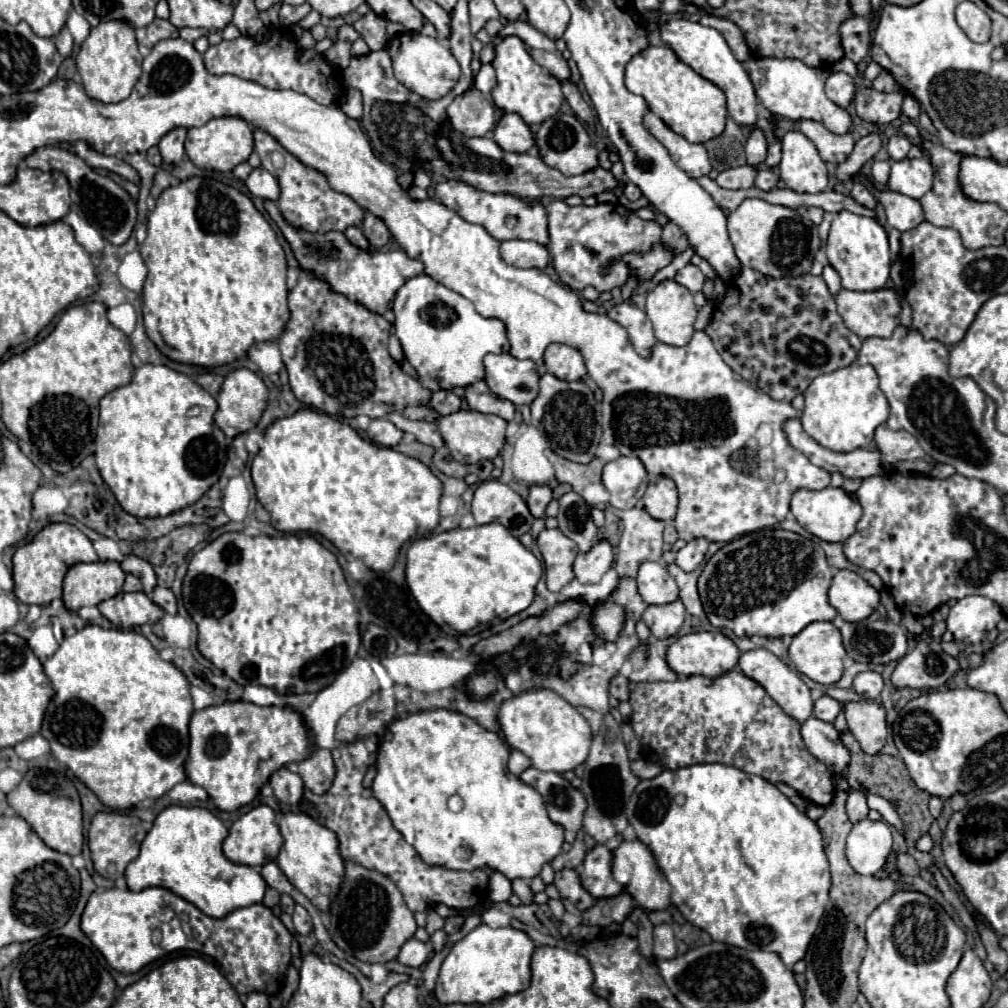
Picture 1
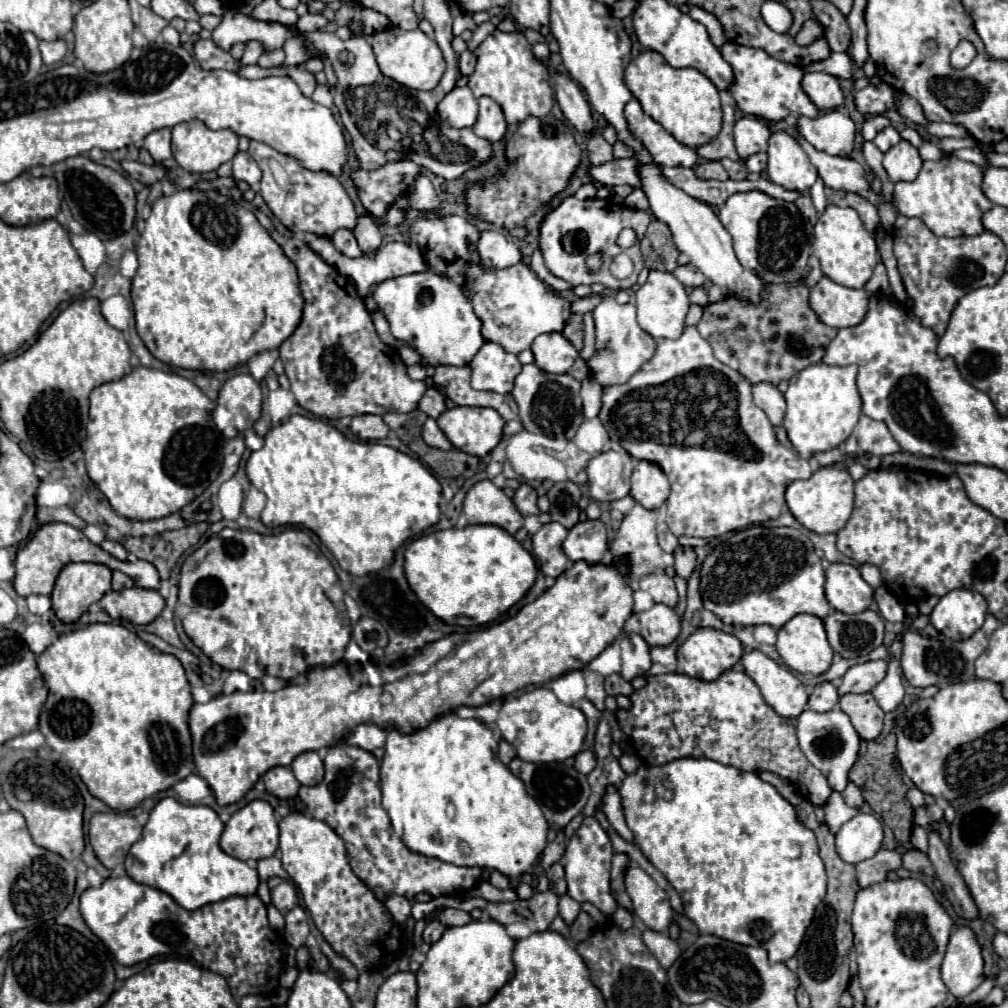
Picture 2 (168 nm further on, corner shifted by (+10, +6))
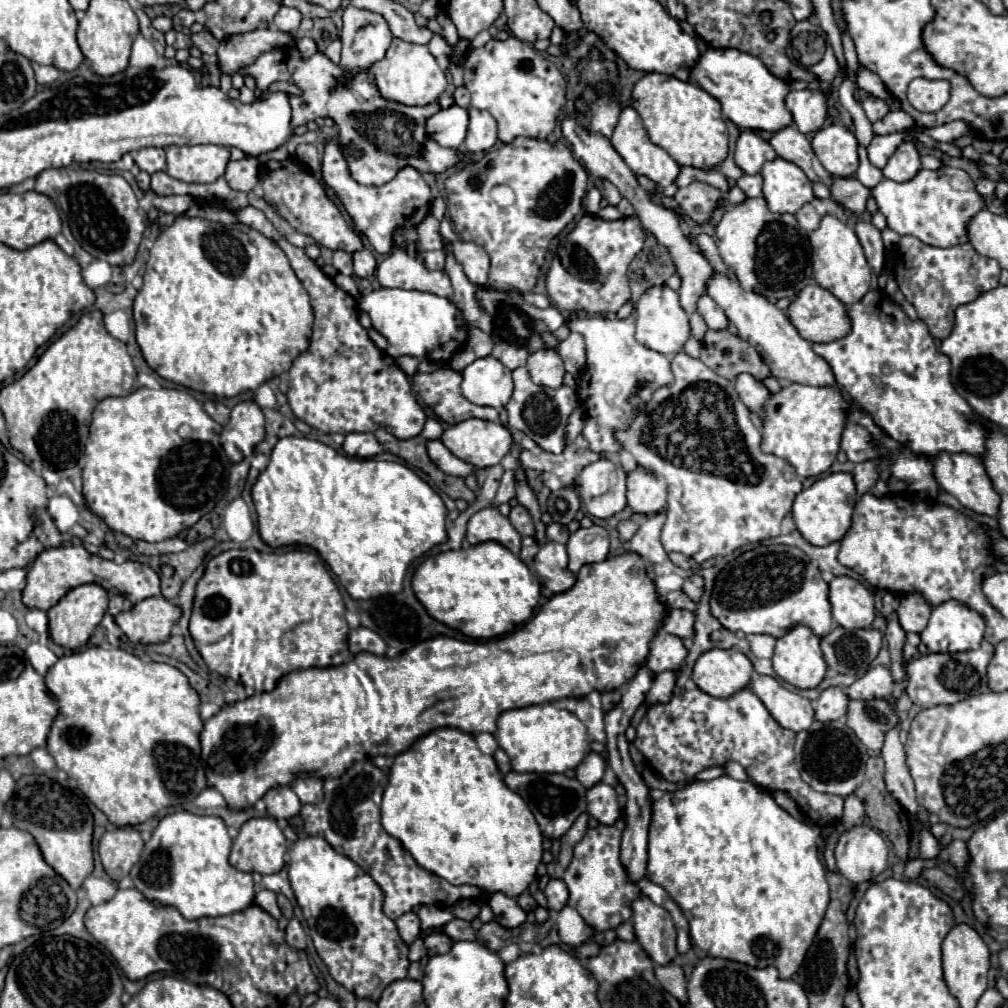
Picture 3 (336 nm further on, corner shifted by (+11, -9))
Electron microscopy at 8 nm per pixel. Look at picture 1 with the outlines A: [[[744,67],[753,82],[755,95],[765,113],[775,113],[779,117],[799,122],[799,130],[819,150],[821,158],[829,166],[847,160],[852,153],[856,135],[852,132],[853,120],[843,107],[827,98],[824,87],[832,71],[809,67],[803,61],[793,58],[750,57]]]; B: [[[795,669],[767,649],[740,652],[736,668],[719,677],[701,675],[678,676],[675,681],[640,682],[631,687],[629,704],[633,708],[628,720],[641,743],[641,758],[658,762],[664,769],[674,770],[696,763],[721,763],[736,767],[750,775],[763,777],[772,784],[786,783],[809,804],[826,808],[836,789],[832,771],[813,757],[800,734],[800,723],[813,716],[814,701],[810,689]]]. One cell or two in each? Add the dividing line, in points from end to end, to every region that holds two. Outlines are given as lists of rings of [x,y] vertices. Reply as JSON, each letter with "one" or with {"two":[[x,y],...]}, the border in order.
{"A":{"two":[[800,122],[803,118],[806,118],[820,122],[836,134],[851,132]]},"B":{"two":[[736,668],[752,678],[787,714],[799,723]]}}

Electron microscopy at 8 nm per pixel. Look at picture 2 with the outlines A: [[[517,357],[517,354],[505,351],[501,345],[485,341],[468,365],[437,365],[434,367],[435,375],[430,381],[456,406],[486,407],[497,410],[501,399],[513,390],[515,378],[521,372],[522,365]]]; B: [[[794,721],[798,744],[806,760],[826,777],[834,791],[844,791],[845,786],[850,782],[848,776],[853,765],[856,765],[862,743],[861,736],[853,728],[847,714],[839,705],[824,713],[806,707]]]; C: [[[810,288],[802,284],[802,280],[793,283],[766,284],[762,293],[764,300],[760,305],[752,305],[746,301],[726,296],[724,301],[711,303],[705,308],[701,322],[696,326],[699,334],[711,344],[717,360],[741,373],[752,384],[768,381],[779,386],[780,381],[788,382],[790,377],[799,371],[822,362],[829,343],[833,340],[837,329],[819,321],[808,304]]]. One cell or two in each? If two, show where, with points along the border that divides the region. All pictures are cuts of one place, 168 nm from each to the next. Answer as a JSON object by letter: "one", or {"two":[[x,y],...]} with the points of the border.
{"A":{"two":[[468,365],[470,372],[469,383],[474,388],[497,392],[503,396]]},"B":"one","C":"one"}

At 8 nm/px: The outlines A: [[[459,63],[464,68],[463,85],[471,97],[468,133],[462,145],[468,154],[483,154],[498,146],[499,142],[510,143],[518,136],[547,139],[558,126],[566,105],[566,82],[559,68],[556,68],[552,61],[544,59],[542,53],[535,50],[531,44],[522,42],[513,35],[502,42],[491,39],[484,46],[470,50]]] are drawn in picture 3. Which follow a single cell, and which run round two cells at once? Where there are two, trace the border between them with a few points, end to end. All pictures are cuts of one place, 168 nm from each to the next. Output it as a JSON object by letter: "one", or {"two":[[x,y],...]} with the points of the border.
{"A":{"two":[[469,107],[485,109],[493,117],[499,141]]}}

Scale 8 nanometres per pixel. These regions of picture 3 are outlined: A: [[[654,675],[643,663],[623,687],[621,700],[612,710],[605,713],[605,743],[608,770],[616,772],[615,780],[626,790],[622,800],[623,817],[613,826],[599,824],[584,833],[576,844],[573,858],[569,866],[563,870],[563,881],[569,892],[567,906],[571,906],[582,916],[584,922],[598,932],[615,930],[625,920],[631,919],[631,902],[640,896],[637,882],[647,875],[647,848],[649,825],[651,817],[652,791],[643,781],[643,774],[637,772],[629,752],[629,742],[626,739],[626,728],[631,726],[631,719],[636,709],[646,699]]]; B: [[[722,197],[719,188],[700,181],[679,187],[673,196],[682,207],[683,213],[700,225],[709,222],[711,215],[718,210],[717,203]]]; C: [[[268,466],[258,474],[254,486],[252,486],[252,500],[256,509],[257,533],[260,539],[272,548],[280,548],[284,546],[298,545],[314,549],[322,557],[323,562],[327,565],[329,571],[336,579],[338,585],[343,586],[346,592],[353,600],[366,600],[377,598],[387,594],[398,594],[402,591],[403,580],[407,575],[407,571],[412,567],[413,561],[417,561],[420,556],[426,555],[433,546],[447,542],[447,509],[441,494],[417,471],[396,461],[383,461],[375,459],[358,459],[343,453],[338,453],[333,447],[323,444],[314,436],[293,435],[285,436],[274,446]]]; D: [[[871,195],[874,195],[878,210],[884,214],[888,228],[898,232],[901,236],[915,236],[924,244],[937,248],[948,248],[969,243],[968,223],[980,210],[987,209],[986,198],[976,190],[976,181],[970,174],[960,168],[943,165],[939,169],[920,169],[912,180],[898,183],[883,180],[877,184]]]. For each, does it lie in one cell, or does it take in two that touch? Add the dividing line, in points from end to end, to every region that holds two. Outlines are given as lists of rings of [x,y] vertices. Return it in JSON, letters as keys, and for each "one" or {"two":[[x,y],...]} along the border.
{"A":{"two":[[623,817],[624,826],[620,837],[618,857],[627,877],[636,883]]},"B":"one","C":"one","D":"one"}

